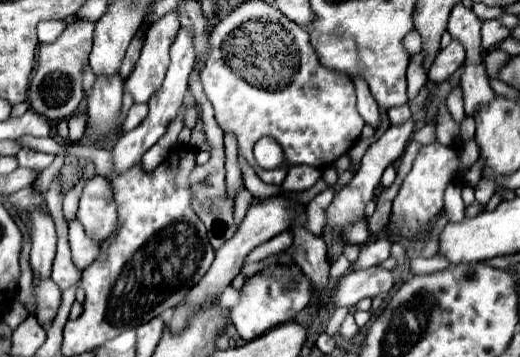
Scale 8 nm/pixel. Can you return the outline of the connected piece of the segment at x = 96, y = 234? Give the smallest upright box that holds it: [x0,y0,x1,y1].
[76,175,118,241]

